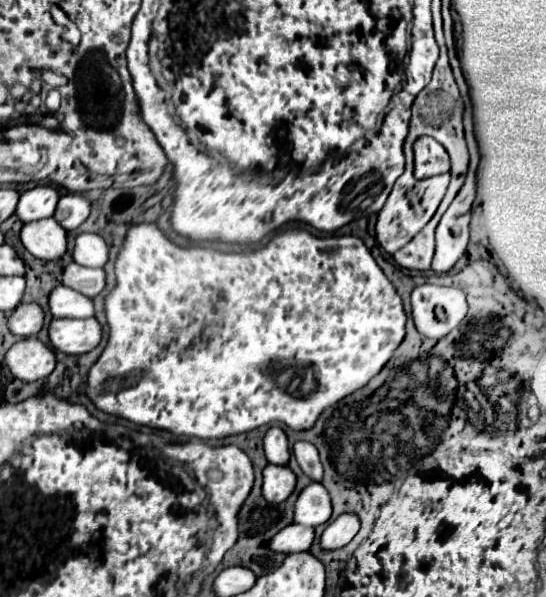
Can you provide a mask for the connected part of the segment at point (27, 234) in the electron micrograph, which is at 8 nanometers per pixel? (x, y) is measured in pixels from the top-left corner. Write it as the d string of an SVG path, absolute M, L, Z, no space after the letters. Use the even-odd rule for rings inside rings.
M54 219L24 223L20 229L20 241L34 257L54 261L66 251L66 229L62 229Z

